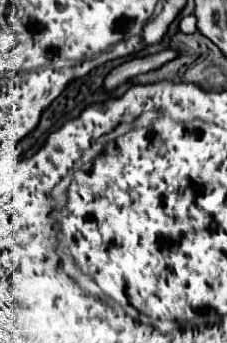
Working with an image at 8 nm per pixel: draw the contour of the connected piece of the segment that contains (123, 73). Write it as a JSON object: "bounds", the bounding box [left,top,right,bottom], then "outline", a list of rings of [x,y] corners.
{"bounds":[104,49,178,89],"outline":[[[165,49],[159,53],[148,55],[148,57],[142,57],[142,59],[130,59],[126,63],[122,63],[120,67],[116,67],[114,71],[110,71],[110,75],[106,77],[106,87],[104,89],[114,89],[118,87],[120,83],[140,75],[140,73],[146,73],[150,69],[156,69],[160,65],[164,65],[168,61],[175,59],[178,53],[172,49]]]}

